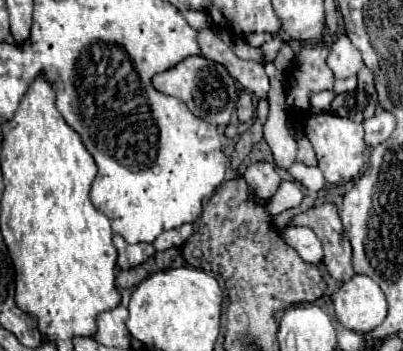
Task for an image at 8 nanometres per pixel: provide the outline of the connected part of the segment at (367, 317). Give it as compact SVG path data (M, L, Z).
M354 274L332 294L332 304L340 324L354 332L370 332L386 318L386 296L380 286L364 276Z

